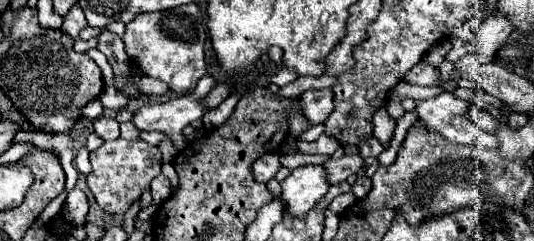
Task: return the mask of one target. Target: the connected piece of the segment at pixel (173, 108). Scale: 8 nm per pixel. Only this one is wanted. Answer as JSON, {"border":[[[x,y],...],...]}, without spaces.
{"border":[[[205,75],[199,79],[197,89],[193,93],[187,93],[183,97],[173,97],[165,103],[147,103],[139,107],[133,113],[131,123],[139,131],[165,131],[169,133],[169,139],[177,149],[185,147],[185,139],[181,135],[181,129],[197,119],[203,117],[205,109],[201,105],[201,99],[211,91],[215,81]]]}

